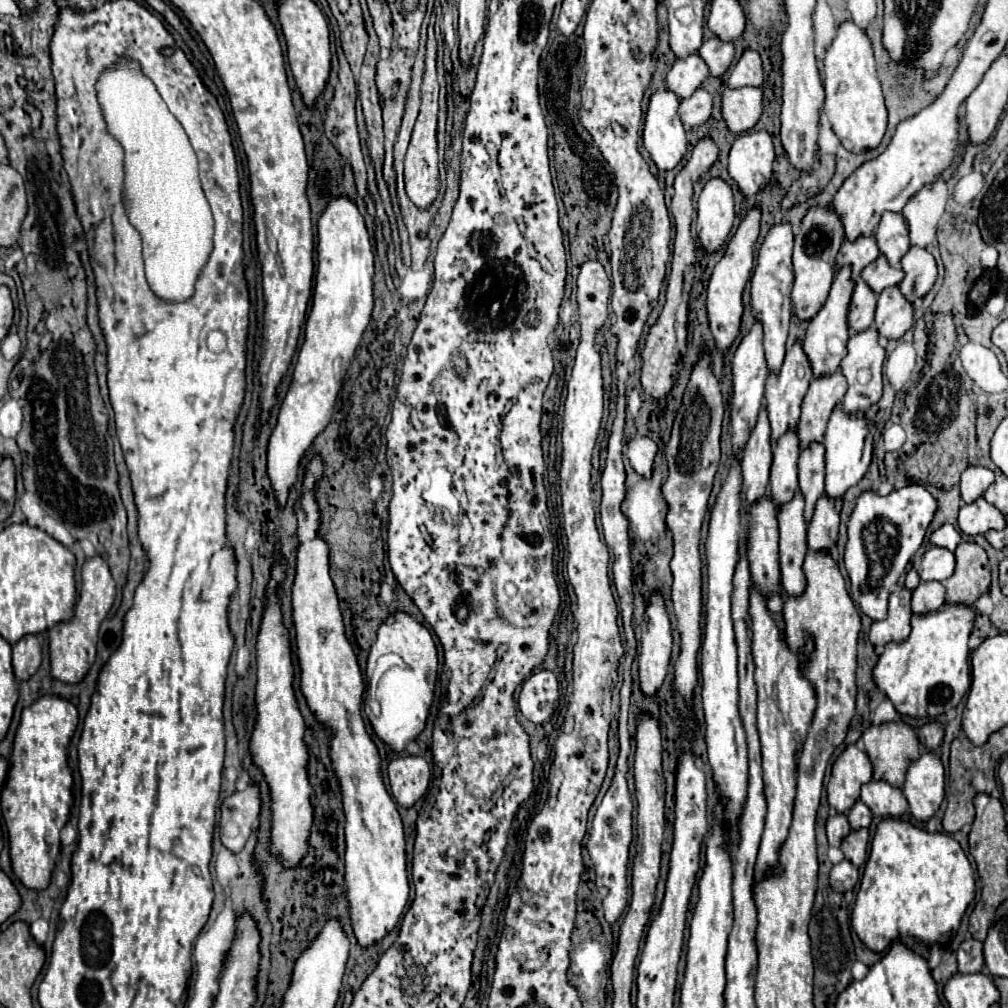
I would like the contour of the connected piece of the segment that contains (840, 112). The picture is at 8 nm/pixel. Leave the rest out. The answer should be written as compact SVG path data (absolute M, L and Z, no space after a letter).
M851 21L837 29L833 43L825 51L825 115L831 121L835 135L847 151L875 149L887 127L887 109L883 103L881 85L875 71L873 49L867 35Z

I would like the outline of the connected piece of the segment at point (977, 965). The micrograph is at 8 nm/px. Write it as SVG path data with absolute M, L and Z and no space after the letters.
M967 939L957 949L959 973L981 973L983 971L983 943Z

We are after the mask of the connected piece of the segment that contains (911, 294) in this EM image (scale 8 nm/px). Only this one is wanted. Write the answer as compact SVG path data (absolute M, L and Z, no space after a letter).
M911 247L901 259L905 279L899 283L899 289L907 301L925 297L937 281L937 263L931 253L921 247Z

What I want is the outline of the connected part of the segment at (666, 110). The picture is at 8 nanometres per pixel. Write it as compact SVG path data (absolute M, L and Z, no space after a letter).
M661 89L661 91L651 95L649 109L645 113L643 145L649 151L649 155L655 161L659 171L675 169L681 163L681 159L685 157L685 153L687 153L687 137L685 137L685 129L683 129L683 125L679 121L679 115L677 115L677 107L679 107L677 95L673 95L667 89Z

